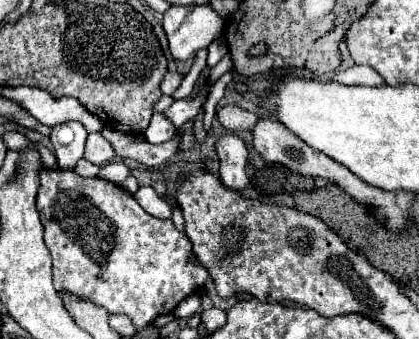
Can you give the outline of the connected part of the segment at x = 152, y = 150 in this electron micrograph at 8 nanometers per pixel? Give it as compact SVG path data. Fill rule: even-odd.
M109 127L103 128L102 135L111 143L117 157L135 159L149 169L159 169L169 157L175 155L175 141L152 145L142 138L135 139L132 134L121 133Z

